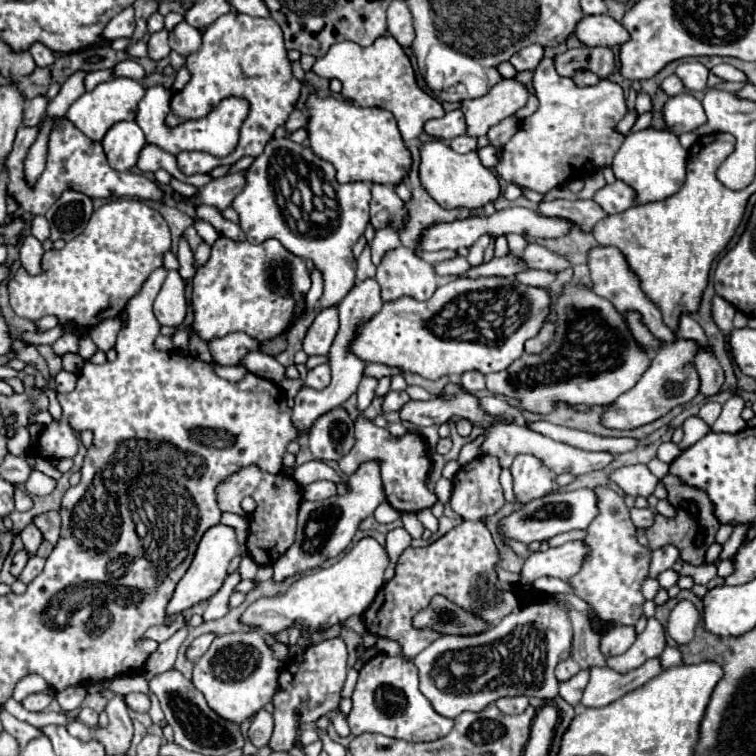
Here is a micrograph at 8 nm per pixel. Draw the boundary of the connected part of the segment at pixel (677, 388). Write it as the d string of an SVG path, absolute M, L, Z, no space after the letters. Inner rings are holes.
M678 338L678 344L674 344L674 348L666 348L666 352L658 352L656 358L652 360L650 368L642 374L642 378L638 380L638 384L634 388L630 388L628 392L620 394L600 416L602 426L610 428L610 430L632 430L644 424L650 424L662 416L666 416L672 410L672 402L690 402L698 390L698 374L694 372L694 360L690 360L690 352L694 352L694 348L690 348L690 344L686 344L686 340ZM686 360L690 360L690 372L686 372L686 368L682 368L682 364L686 364Z

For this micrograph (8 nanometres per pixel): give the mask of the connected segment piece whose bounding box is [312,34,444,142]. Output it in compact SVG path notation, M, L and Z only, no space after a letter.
M390 34L378 38L372 46L360 46L350 40L332 44L328 54L318 58L312 70L322 78L338 78L342 82L344 98L360 106L370 106L370 108L376 106L376 108L390 110L398 122L404 142L418 138L426 120L444 116L442 104L436 98L422 92L420 86L416 84L414 70L408 56Z

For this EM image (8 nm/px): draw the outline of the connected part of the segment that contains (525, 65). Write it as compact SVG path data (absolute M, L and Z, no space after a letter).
M530 44L522 50L518 50L512 58L510 58L510 64L520 72L520 70L534 70L538 66L538 62L542 60L544 56L544 50L542 46L538 44Z

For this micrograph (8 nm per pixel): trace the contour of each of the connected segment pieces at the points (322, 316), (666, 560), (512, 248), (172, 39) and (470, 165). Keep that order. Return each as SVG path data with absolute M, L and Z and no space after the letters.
M332 306L332 308L326 308L322 310L312 328L308 330L306 334L306 340L304 340L304 352L308 356L314 356L314 354L328 354L332 342L334 342L334 336L338 332L338 310Z
M666 546L652 552L652 564L650 564L650 578L658 578L664 570L672 568L672 564L678 560L678 550L674 546Z
M510 234L510 236L506 236L506 240L508 240L508 254L520 258L524 248L528 246L528 240L524 236L518 236L518 234Z
M186 20L174 26L174 30L168 32L170 48L182 56L188 56L190 52L196 52L202 46L202 34L194 26L190 26Z
M442 140L422 142L420 144L420 184L424 190L438 202L442 208L482 208L488 202L494 202L500 196L498 178L482 166L476 152L458 154Z

